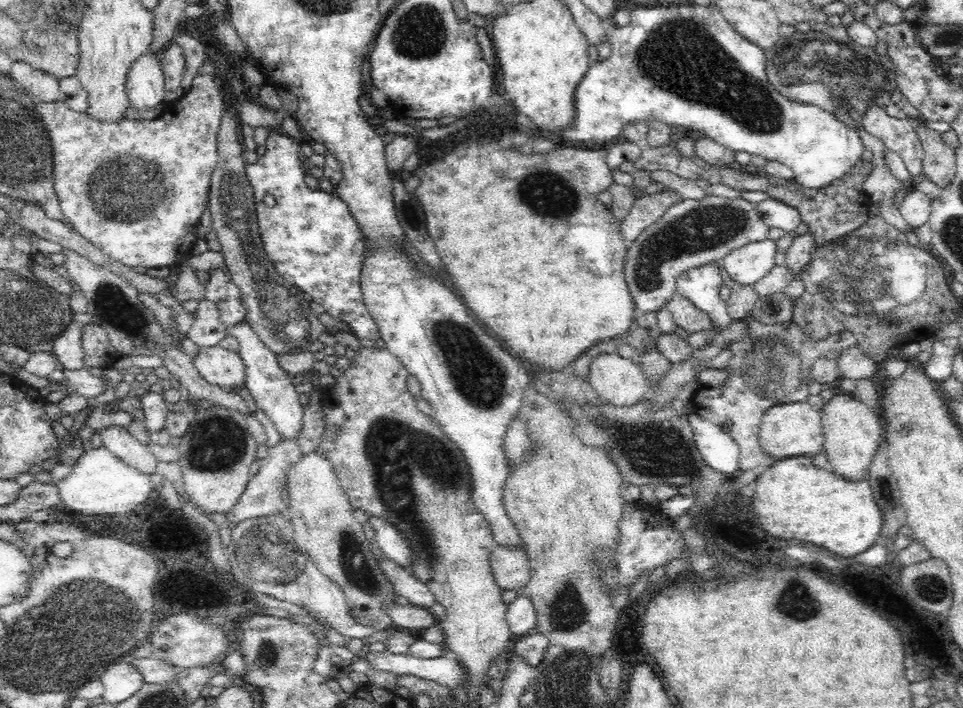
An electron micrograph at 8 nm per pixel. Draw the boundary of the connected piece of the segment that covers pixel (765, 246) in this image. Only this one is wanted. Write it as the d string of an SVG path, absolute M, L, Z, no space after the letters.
M764 239L732 250L720 262L724 264L732 280L748 286L770 273L775 266L776 254L778 254L776 241Z

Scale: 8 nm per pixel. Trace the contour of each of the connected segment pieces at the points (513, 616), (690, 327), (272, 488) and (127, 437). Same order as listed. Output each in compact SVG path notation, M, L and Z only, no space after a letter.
M521 590L517 593L517 597L508 605L506 619L515 640L534 632L537 622L536 610L526 593Z
M678 291L673 294L666 305L672 313L676 326L683 328L687 333L704 332L704 330L710 330L714 326L708 314L693 305Z
M297 437L293 439L281 438L274 446L269 447L267 457L263 458L258 473L250 478L242 496L229 513L229 524L236 526L247 518L276 515L278 512L288 509L288 498L284 496L281 490L287 484L287 472L302 455Z
M108 426L98 431L103 447L114 455L120 462L126 462L144 475L151 476L157 469L157 458L130 431L120 426Z

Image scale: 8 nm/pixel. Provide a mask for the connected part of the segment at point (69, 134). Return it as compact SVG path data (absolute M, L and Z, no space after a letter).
M197 74L193 78L193 83L188 92L176 101L176 110L165 112L161 116L150 120L135 120L124 117L118 122L102 122L97 118L88 116L87 113L79 113L72 110L66 103L56 101L43 103L30 103L28 107L34 114L38 112L38 118L42 120L42 125L49 135L53 149L53 176L55 179L54 189L62 208L64 217L70 222L69 226L88 239L94 246L98 247L108 257L125 264L130 269L134 267L162 268L164 266L174 266L183 262L191 253L194 244L198 239L198 225L206 203L209 200L211 175L219 162L217 153L218 132L220 129L222 112L225 104L223 103L221 91L216 89L216 79L213 75Z

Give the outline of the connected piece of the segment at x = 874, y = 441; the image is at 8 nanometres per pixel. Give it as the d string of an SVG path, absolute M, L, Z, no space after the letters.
M850 393L835 394L824 403L821 416L823 450L827 454L829 470L850 481L868 478L869 464L884 434L882 416Z

